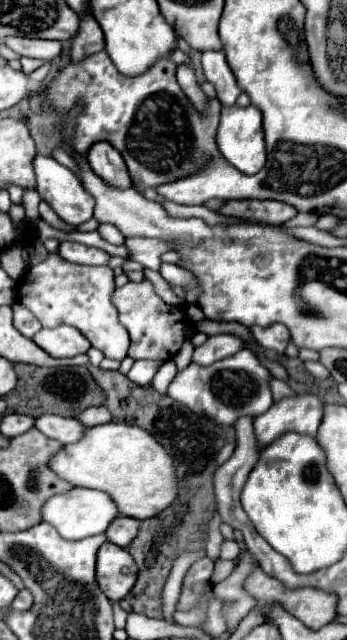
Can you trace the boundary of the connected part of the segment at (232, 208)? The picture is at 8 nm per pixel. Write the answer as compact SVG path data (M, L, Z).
M228 201L222 209L222 215L228 217L238 217L246 221L256 221L256 223L266 223L266 225L282 225L288 219L292 219L298 211L288 205L288 203L276 203L276 201Z

